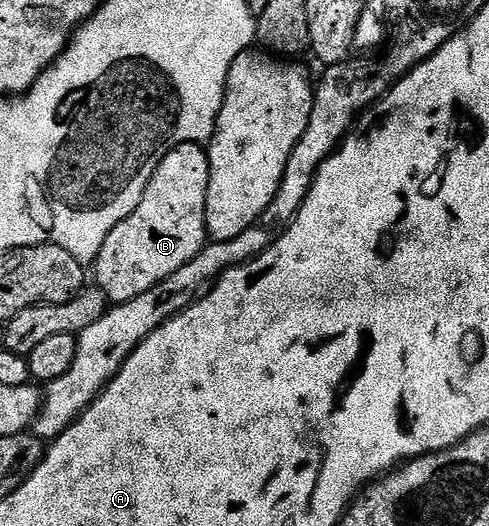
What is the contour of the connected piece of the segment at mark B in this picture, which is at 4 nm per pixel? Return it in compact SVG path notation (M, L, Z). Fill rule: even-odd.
M184 143L167 153L155 169L139 205L111 233L95 260L96 286L110 304L129 303L131 297L147 293L175 269L183 269L207 242L207 185L209 153L200 143Z

